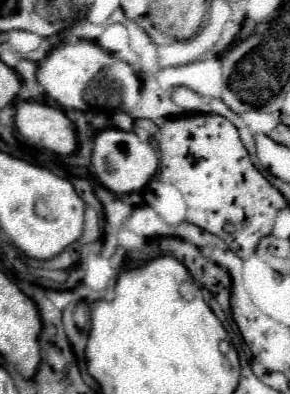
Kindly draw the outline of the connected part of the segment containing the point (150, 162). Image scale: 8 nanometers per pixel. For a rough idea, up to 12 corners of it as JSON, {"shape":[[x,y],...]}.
{"shape":[[135,132],[95,136],[93,168],[115,194],[141,190],[157,154]]}

